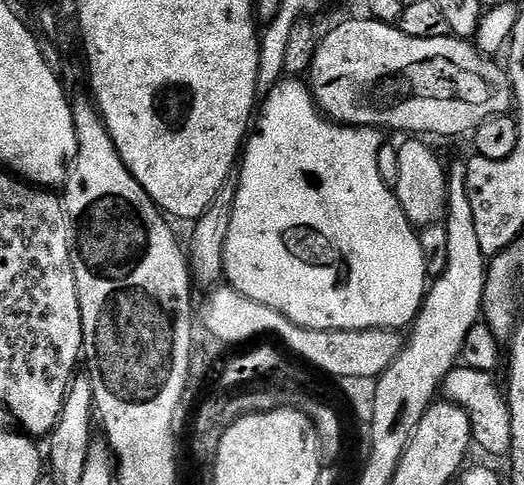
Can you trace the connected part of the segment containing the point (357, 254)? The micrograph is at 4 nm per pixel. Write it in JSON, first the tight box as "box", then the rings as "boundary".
{"box":[223,78,429,330],"boundary":[[[284,78],[280,80],[277,87],[267,95],[266,100],[262,101],[257,116],[258,119],[256,119],[253,124],[253,131],[248,135],[245,141],[245,147],[241,152],[241,163],[237,168],[237,179],[239,181],[237,202],[233,206],[233,223],[229,226],[229,238],[225,242],[225,266],[223,267],[223,270],[226,283],[230,285],[230,287],[236,288],[241,294],[253,298],[253,302],[261,302],[265,306],[269,306],[273,310],[285,314],[285,318],[289,318],[293,323],[302,328],[312,328],[313,330],[369,330],[370,328],[403,330],[414,324],[415,317],[419,315],[419,307],[423,304],[423,297],[427,294],[429,277],[427,274],[427,267],[425,266],[425,254],[421,254],[419,232],[415,225],[409,222],[409,218],[405,218],[405,210],[401,210],[399,199],[395,197],[393,189],[389,186],[385,186],[385,182],[381,182],[381,170],[377,170],[377,158],[381,154],[381,150],[385,143],[384,133],[377,128],[352,128],[349,124],[337,124],[328,120],[327,117],[319,111],[319,105],[316,104],[315,98],[311,94],[310,87],[299,78]]]}

